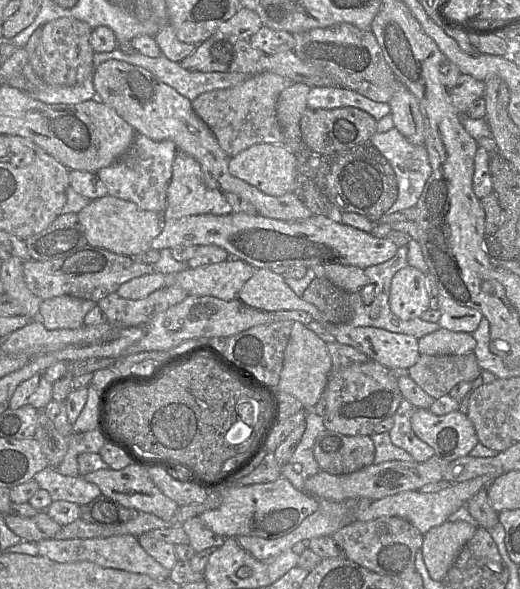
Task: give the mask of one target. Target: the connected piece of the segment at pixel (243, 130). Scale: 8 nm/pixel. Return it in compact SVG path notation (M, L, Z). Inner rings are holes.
M264 71L226 89L207 91L191 101L195 113L206 123L219 146L230 157L259 143L283 145L283 133L277 119L277 101L281 92L294 82Z

